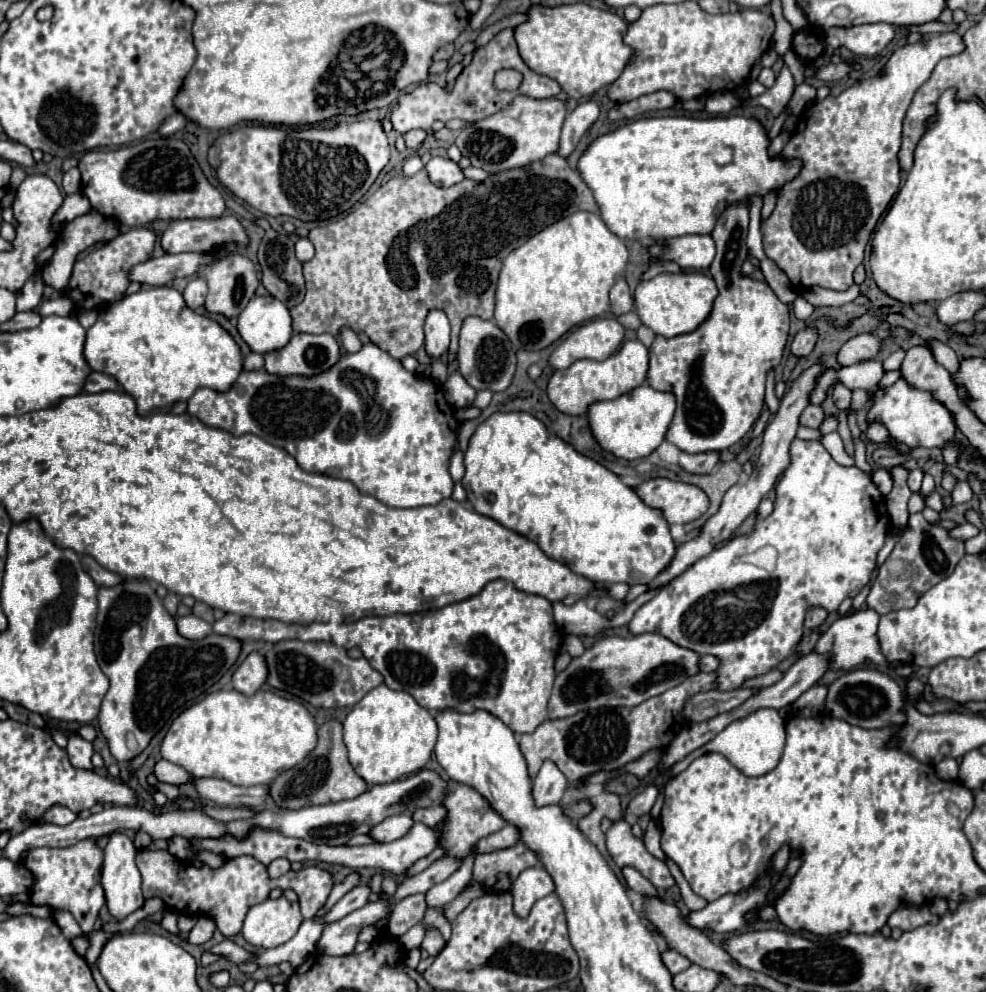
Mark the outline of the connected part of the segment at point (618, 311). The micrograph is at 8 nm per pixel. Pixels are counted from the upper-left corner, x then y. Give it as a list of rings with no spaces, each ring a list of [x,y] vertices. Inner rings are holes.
[[[619,279],[613,285],[613,289],[609,293],[609,299],[611,299],[611,311],[615,315],[623,315],[623,313],[629,313],[633,309],[633,295],[631,295],[625,279]]]

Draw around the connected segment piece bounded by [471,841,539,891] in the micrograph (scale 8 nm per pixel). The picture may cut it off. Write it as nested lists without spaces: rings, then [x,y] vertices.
[[[519,841],[517,845],[501,851],[477,855],[473,865],[471,885],[481,883],[487,891],[495,891],[495,883],[501,873],[507,873],[513,883],[521,875],[521,871],[535,865],[539,865],[539,855]]]

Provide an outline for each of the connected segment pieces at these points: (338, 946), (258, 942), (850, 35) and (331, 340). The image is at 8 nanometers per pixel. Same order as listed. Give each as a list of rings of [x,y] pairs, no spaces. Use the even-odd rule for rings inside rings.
[[[385,901],[367,903],[365,907],[351,911],[343,919],[327,923],[323,927],[323,933],[321,933],[319,941],[317,941],[317,951],[321,955],[333,955],[333,957],[351,955],[361,929],[367,927],[367,925],[373,925],[381,917],[389,915],[387,905],[389,903],[385,903]]]
[[[279,897],[251,907],[241,933],[251,945],[271,949],[287,943],[301,923],[303,915],[299,903]]]
[[[871,23],[871,25],[857,25],[857,27],[833,27],[825,31],[827,35],[827,49],[825,55],[831,55],[835,47],[847,47],[849,51],[875,57],[879,55],[895,37],[895,27],[887,23]]]
[[[293,335],[287,347],[265,355],[265,371],[279,377],[313,377],[329,371],[341,359],[337,337],[323,335]]]

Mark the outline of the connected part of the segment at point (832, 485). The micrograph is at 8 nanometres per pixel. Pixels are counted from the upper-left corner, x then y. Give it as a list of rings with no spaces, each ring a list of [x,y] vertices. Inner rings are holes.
[[[795,439],[791,443],[791,465],[775,489],[777,499],[773,513],[761,519],[751,535],[739,535],[723,549],[693,563],[685,573],[665,585],[649,603],[639,607],[629,623],[631,635],[655,631],[681,647],[697,651],[699,655],[711,653],[719,657],[721,667],[717,679],[721,691],[737,689],[743,679],[767,673],[779,661],[787,659],[793,653],[795,643],[803,637],[807,607],[821,605],[827,611],[835,611],[843,597],[853,597],[869,581],[875,557],[887,539],[889,517],[883,513],[885,497],[861,469],[835,463],[819,441]],[[765,545],[777,549],[773,571],[739,561],[741,555],[755,553]]]

